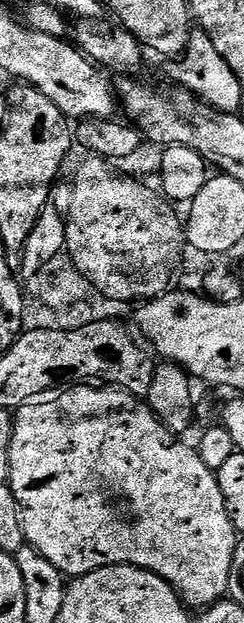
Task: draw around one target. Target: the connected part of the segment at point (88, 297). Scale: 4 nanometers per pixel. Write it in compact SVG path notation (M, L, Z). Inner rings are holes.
M60 253L46 262L38 273L30 276L24 286L22 322L25 331L58 330L69 332L94 322L122 320L133 313L129 301L106 298L97 287L77 270L67 253Z

